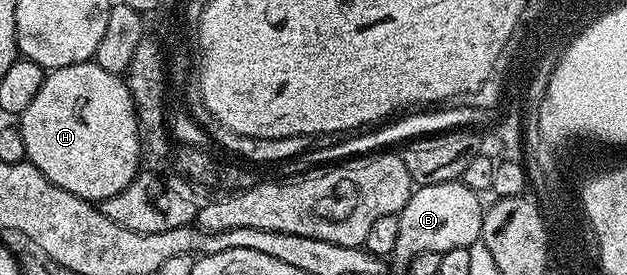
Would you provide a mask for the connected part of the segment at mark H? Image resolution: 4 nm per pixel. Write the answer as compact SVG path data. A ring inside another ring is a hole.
M96 63L73 64L72 66L64 66L63 68L47 71L46 80L40 86L39 92L36 93L36 98L32 98L28 110L24 110L21 114L20 131L24 138L26 160L34 164L36 170L40 170L40 174L44 174L44 178L48 178L48 182L52 182L56 186L68 190L68 194L76 194L85 200L101 202L112 198L112 194L120 194L120 190L124 190L124 186L128 186L128 182L132 182L140 171L140 165L142 164L142 142L141 136L138 133L138 116L134 106L133 95L130 93L127 81L119 73L104 70Z

